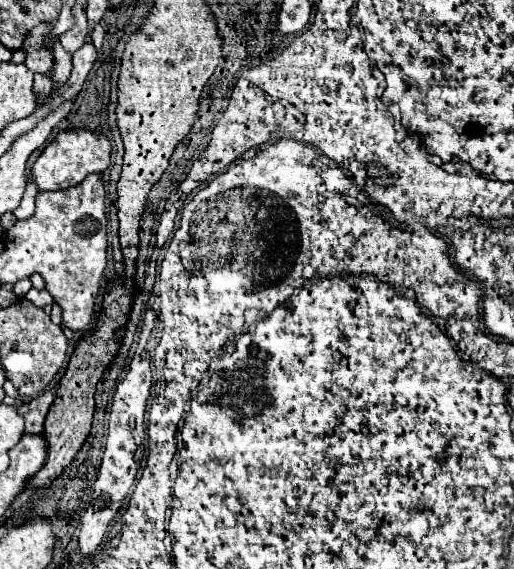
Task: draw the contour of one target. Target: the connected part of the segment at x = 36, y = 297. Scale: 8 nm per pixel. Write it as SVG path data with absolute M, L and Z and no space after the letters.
M32 288L28 294L26 294L26 298L30 298L30 302L34 302L36 306L46 306L46 304L54 304L54 300L52 300L52 296L46 292L46 290L36 290L36 288Z

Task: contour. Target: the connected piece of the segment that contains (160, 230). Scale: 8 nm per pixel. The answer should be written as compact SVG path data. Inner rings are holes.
M173 221L159 222L156 231L156 248L161 249L165 245L170 237L170 233L174 231L174 229L172 229L174 225L175 223Z

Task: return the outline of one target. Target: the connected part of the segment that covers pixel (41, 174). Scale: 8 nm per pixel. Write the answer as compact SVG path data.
M82 128L80 130L62 130L56 134L56 138L44 148L44 152L34 162L32 180L40 192L66 190L70 186L76 186L88 174L106 170L110 164L110 150L112 150L112 146L110 146L108 138L102 134L92 134Z

